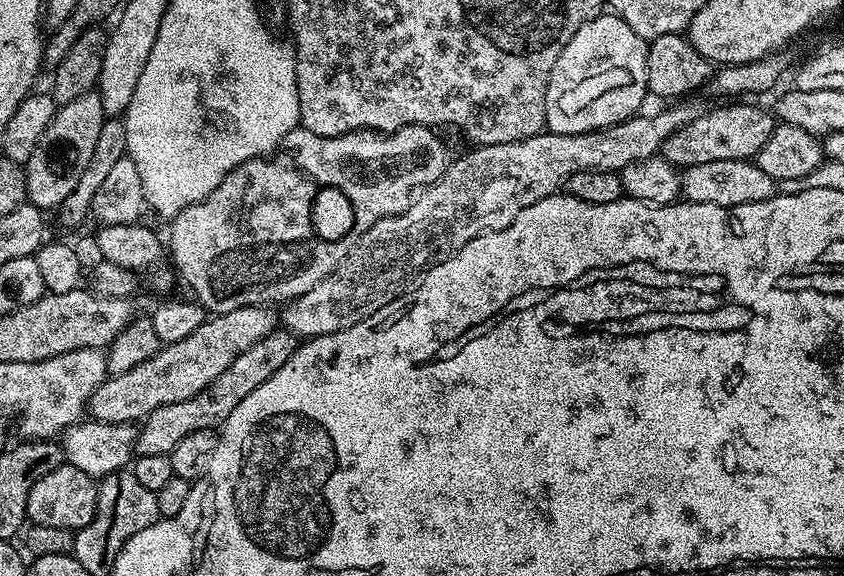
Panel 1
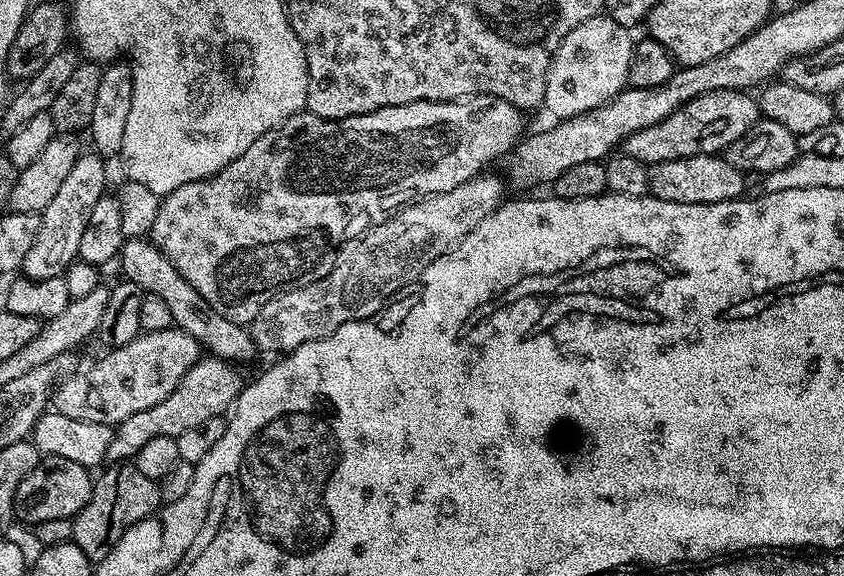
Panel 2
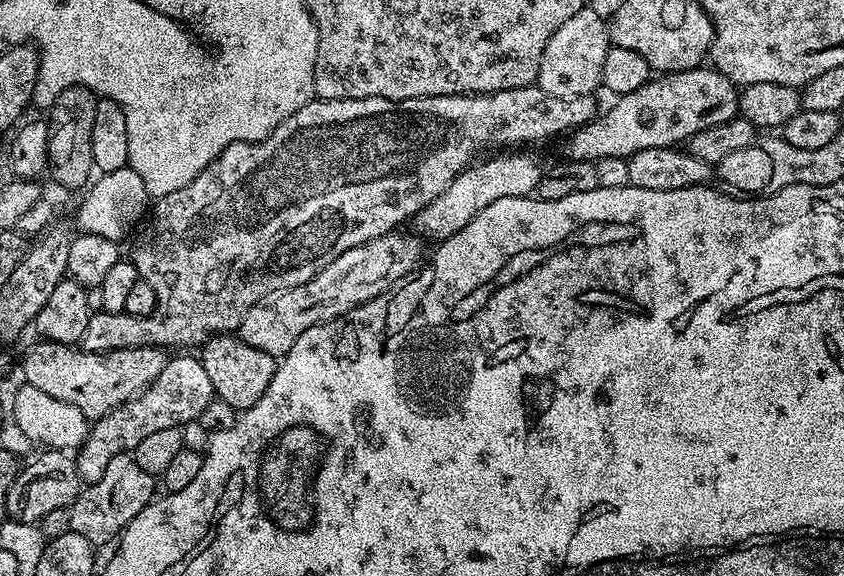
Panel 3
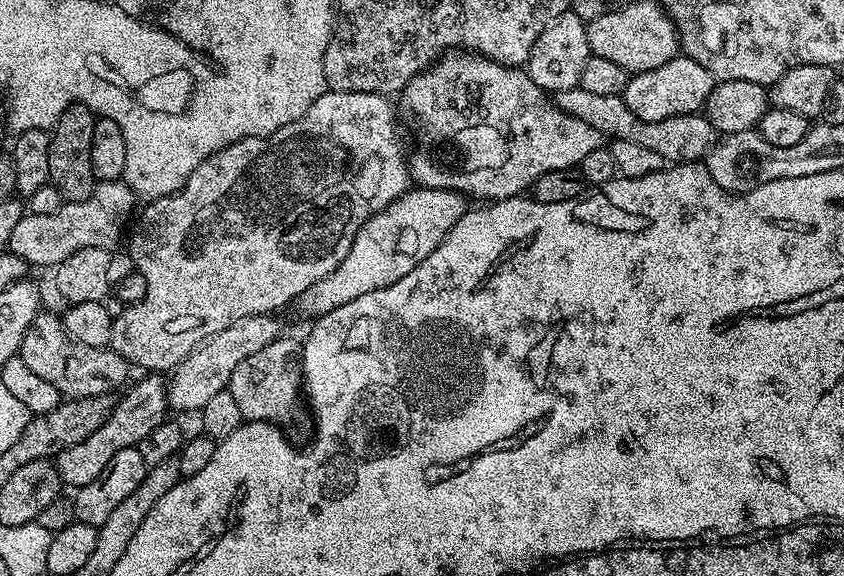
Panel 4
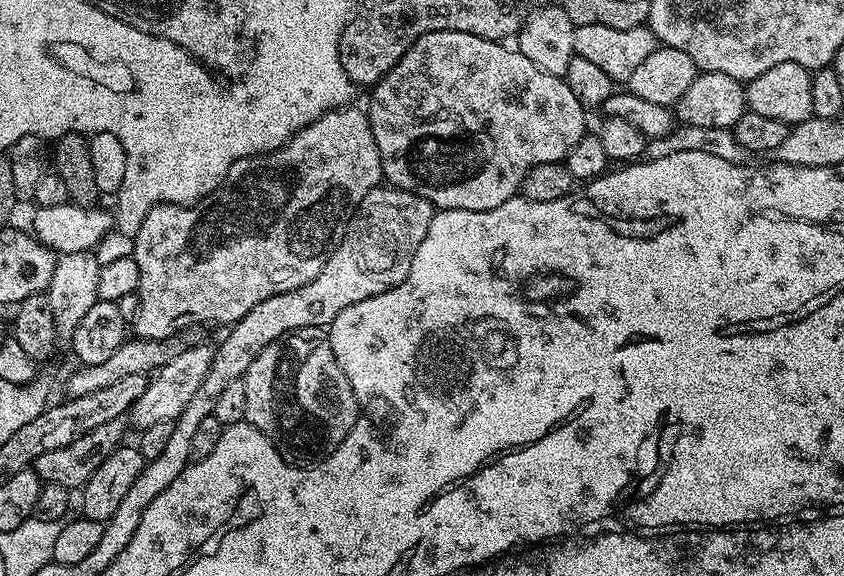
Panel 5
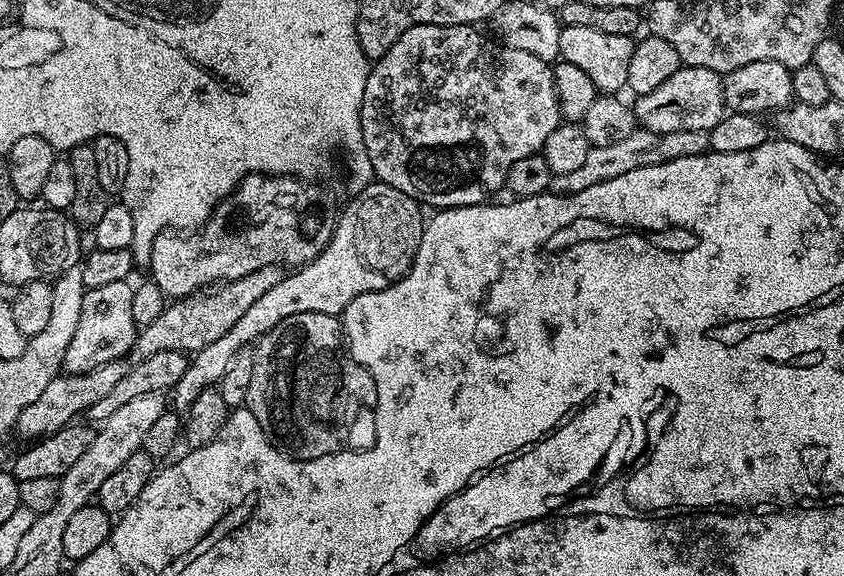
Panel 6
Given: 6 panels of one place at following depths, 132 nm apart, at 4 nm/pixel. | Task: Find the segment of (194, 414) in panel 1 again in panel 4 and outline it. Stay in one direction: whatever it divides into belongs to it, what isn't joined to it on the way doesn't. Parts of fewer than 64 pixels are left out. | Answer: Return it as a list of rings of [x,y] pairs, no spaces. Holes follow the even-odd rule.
[[[160,374],[141,376],[144,377],[136,385],[133,383],[123,393],[125,396],[121,400],[115,401],[107,422],[98,426],[98,430],[94,430],[94,434],[90,434],[90,438],[62,450],[54,458],[60,479],[67,487],[69,484],[69,489],[75,490],[94,482],[94,478],[98,478],[98,474],[102,474],[102,470],[106,470],[106,462],[110,462],[110,458],[114,458],[114,454],[118,454],[118,450],[137,447],[142,442],[142,438],[146,438],[146,434],[150,434],[150,430],[154,430],[154,426],[165,423],[167,416],[164,415],[170,412],[168,384],[165,377]]]

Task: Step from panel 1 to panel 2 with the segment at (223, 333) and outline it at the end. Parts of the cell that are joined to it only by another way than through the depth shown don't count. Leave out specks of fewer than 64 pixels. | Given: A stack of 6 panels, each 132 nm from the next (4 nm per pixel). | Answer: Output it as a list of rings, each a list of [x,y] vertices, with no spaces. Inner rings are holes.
[[[175,326],[166,330],[141,332],[126,346],[105,351],[105,356],[97,364],[92,364],[88,369],[76,372],[74,376],[62,381],[54,388],[55,411],[66,414],[66,418],[78,418],[95,424],[111,424],[119,426],[130,414],[138,414],[142,410],[150,410],[150,406],[158,406],[162,398],[166,398],[182,382],[186,370],[197,364],[202,358],[202,349],[193,336],[186,334],[181,328]]]

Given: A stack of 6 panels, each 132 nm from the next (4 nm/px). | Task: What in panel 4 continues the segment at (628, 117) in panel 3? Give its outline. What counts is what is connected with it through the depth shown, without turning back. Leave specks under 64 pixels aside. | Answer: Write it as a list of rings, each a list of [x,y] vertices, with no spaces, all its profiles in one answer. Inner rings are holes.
[[[467,50],[446,52],[440,59],[434,61],[429,68],[425,68],[423,72],[418,73],[414,78],[410,78],[410,82],[404,87],[403,92],[399,93],[398,104],[401,109],[404,107],[412,115],[412,120],[416,123],[416,149],[413,152],[411,149],[408,156],[411,179],[422,188],[454,190],[465,198],[481,196],[481,201],[484,202],[511,200],[519,197],[521,194],[527,193],[531,189],[532,183],[538,178],[542,178],[542,174],[550,174],[554,170],[566,170],[567,168],[575,169],[582,162],[582,158],[586,158],[586,154],[590,154],[590,150],[598,150],[602,146],[600,132],[594,130],[594,126],[586,126],[586,122],[582,122],[582,118],[567,116],[550,99],[549,93],[544,92],[528,77],[527,71],[523,67],[499,64],[490,58]],[[678,54],[670,62],[654,70],[635,73],[629,79],[628,87],[623,93],[628,109],[639,120],[662,122],[662,118],[674,118],[682,114],[697,114],[707,105],[714,87],[714,78],[706,66],[698,66],[689,56]]]

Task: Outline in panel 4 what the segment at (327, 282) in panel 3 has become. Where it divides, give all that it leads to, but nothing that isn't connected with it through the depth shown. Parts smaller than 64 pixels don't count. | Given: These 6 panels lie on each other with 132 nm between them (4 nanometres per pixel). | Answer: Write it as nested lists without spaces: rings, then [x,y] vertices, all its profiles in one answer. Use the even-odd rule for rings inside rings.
[[[272,314],[242,318],[234,322],[234,326],[226,326],[226,330],[214,334],[199,348],[194,349],[171,373],[168,384],[169,405],[175,411],[177,408],[180,412],[199,413],[206,406],[206,402],[214,398],[214,394],[227,389],[238,362],[250,358],[250,354],[258,354],[258,350],[270,346],[270,342],[281,339],[282,332],[276,319]]]

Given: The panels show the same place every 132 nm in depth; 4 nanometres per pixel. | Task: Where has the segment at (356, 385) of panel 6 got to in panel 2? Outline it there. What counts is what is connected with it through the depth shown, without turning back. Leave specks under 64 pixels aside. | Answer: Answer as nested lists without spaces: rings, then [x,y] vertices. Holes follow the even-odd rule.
[[[128,238],[120,248],[118,265],[124,273],[123,279],[134,282],[143,292],[158,294],[162,302],[172,315],[172,323],[177,328],[181,328],[186,334],[190,334],[198,341],[201,349],[205,353],[211,354],[217,360],[227,360],[229,362],[241,362],[248,360],[252,355],[257,355],[258,349],[252,340],[252,333],[245,325],[230,322],[230,318],[222,318],[218,310],[214,310],[204,301],[202,294],[178,274],[178,270],[163,256],[148,238]]]

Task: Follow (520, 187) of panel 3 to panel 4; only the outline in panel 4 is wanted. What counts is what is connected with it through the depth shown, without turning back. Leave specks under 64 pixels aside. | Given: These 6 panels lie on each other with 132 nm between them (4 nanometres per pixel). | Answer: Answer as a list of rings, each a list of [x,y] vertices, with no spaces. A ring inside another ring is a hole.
[[[409,187],[408,191],[403,192],[397,200],[390,202],[390,206],[373,212],[371,218],[358,230],[346,258],[342,258],[342,262],[330,275],[314,282],[314,286],[310,286],[301,294],[298,307],[306,315],[312,316],[311,318],[319,318],[338,310],[338,306],[346,306],[346,302],[354,302],[354,298],[362,298],[362,294],[394,286],[402,278],[406,278],[406,274],[410,274],[410,270],[414,270],[414,266],[418,266],[422,258],[431,254],[444,241],[446,234],[450,234],[454,225],[464,217],[466,211],[464,204],[466,204],[465,197],[454,190]]]

